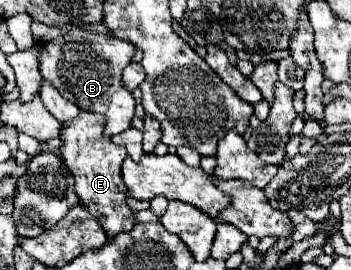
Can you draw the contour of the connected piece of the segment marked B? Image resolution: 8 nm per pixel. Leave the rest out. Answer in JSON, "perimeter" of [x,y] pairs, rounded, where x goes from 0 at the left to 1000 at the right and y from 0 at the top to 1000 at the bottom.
{"perimeter":[[[205,104],[182,133],[142,148],[142,156],[120,156],[108,170],[108,259],[131,304],[148,304],[154,326],[188,370],[211,378],[228,407],[256,407],[256,415],[291,422],[296,430],[296,496],[319,511],[319,504],[365,481],[376,430],[382,430],[382,356],[348,311],[348,259],[376,230],[382,193],[387,193],[382,163],[370,163],[365,148],[342,148],[325,126],[285,126],[285,119],[239,111],[239,104]]]}

